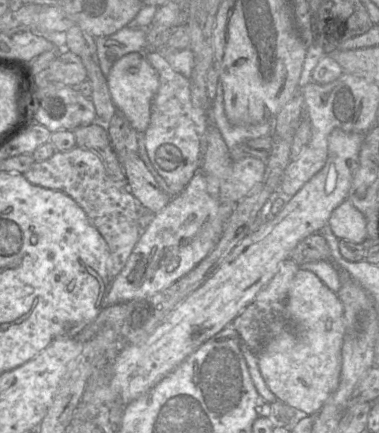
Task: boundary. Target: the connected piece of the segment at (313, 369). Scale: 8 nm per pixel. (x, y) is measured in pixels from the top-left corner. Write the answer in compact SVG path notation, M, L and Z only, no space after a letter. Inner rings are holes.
M300 267L289 289L286 315L275 321L269 339L256 353L261 375L276 399L302 415L316 415L340 381L344 307L314 273Z

